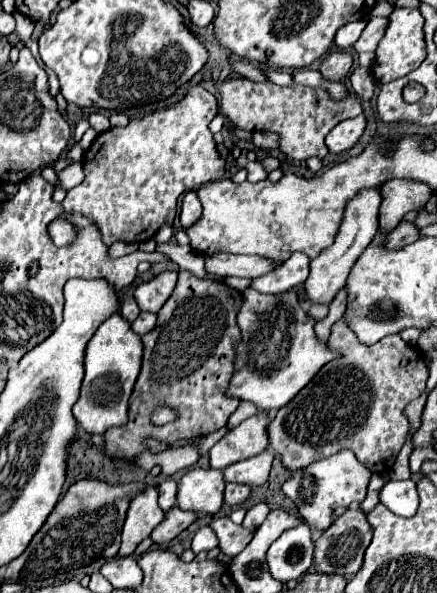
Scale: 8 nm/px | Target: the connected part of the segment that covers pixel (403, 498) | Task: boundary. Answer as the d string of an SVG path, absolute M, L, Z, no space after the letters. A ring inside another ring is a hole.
M412 479L388 481L380 491L380 503L384 503L396 515L412 517L418 509L416 483Z

